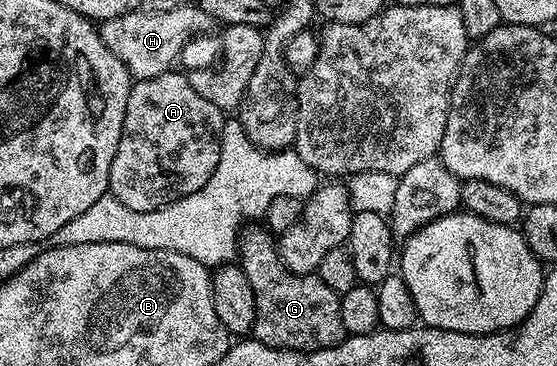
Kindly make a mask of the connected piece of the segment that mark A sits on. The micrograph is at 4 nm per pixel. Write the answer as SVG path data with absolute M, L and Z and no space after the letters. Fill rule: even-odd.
M169 72L153 78L141 78L133 81L132 91L126 100L126 116L122 120L122 136L118 140L118 152L114 152L114 160L110 164L108 189L115 198L122 200L122 204L126 204L126 208L134 208L134 212L154 212L154 208L162 208L174 200L182 200L182 196L190 196L190 192L198 192L198 188L202 188L202 184L206 184L206 180L210 180L210 176L214 176L214 168L218 168L222 128L226 121L225 111L218 109L214 104L210 104L210 100L206 100L206 96L194 92L187 73L176 73Z

